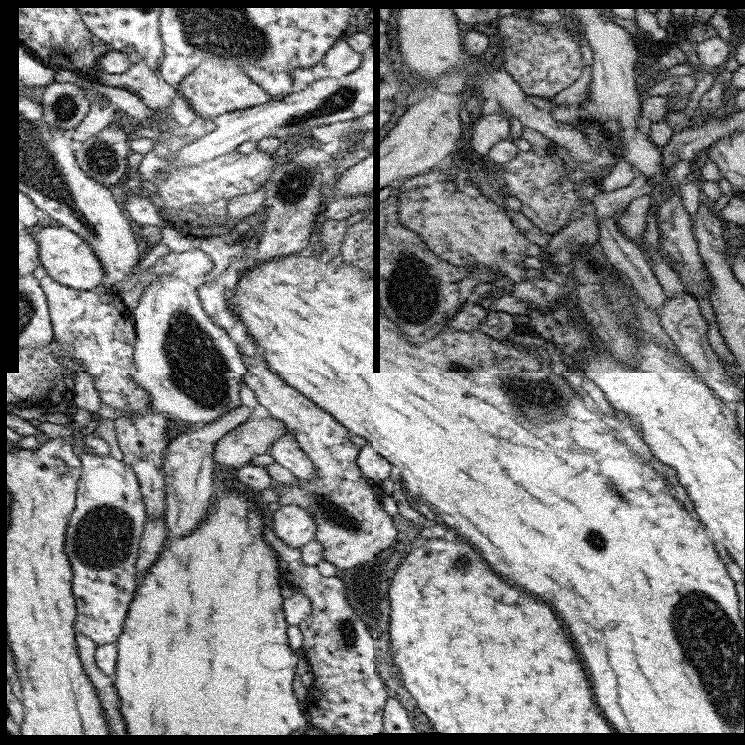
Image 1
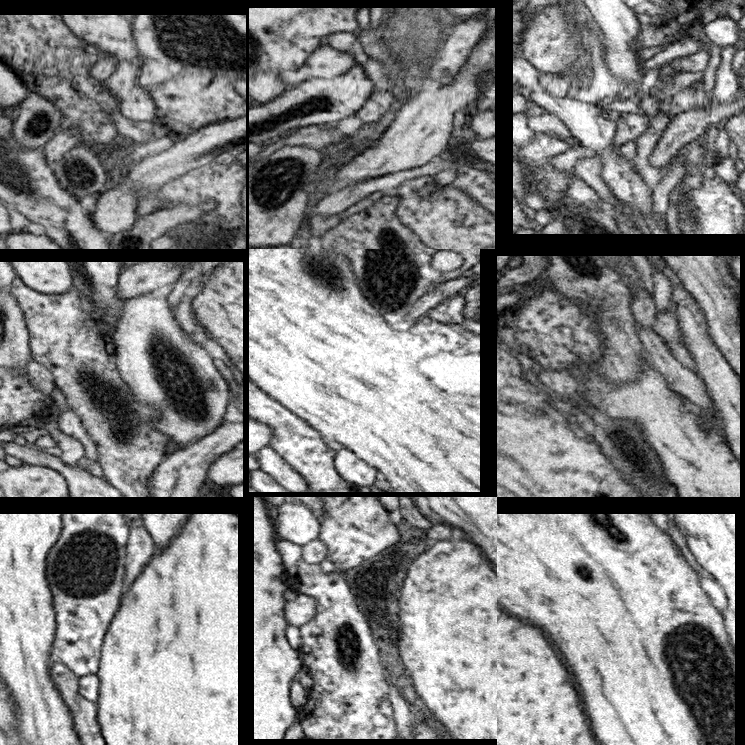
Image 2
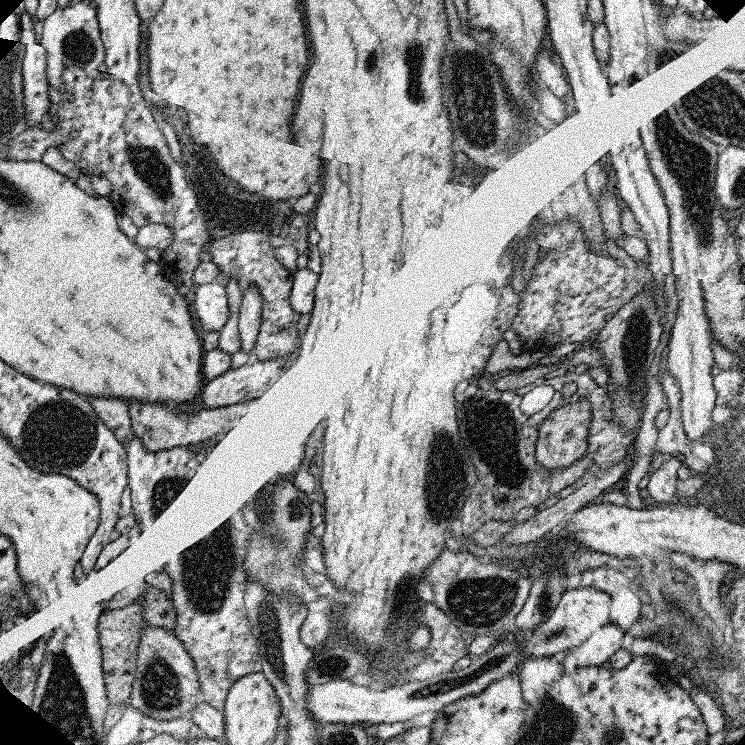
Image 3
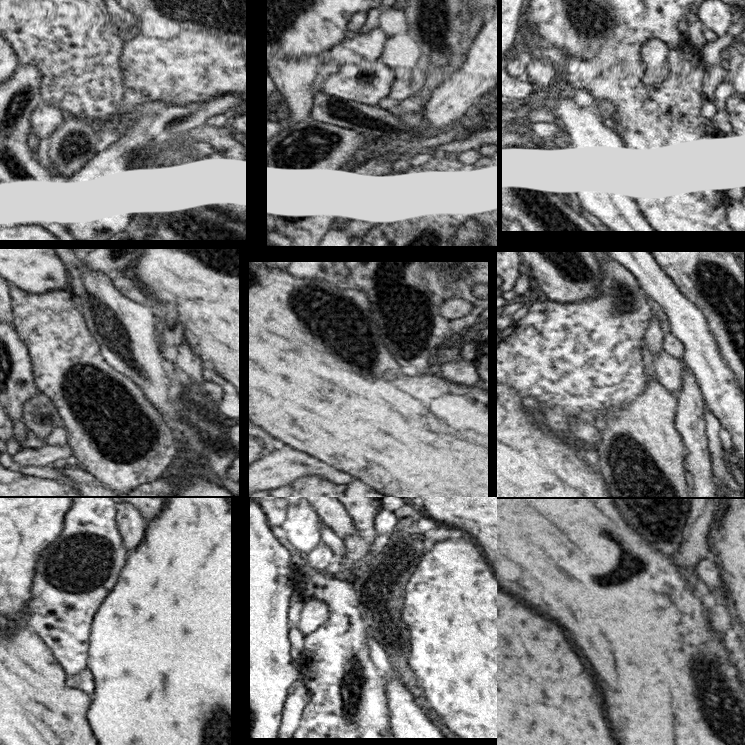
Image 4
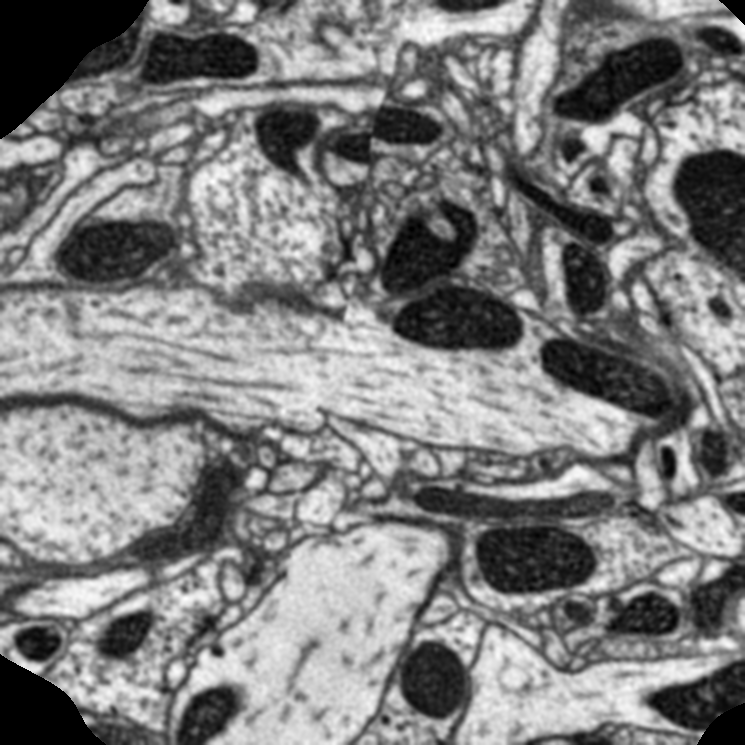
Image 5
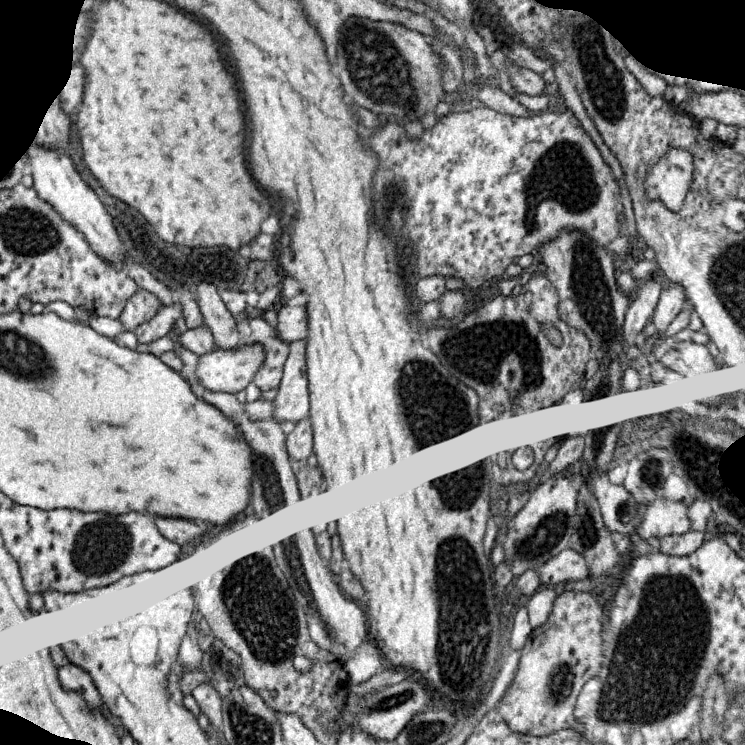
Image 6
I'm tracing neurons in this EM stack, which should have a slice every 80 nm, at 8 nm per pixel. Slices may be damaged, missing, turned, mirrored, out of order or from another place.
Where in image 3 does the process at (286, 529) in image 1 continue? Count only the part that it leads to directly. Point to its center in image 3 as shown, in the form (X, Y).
(211, 305)

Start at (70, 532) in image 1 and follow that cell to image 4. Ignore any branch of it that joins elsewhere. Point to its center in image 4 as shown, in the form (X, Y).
(75, 572)

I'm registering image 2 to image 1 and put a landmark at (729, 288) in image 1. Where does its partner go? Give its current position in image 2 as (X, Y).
(716, 286)

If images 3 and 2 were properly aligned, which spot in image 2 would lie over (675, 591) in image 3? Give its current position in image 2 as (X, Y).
(425, 43)

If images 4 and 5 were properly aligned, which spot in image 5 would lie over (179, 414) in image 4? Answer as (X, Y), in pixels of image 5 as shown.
(488, 507)

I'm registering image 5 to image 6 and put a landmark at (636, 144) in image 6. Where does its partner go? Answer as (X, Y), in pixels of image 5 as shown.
(286, 52)

